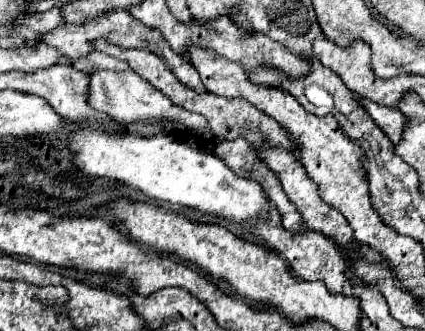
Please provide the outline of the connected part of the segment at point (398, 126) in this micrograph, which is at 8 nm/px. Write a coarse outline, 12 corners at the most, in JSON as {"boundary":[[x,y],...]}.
{"boundary":[[366,97],[356,101],[392,143],[404,133],[398,109],[376,105]]}

